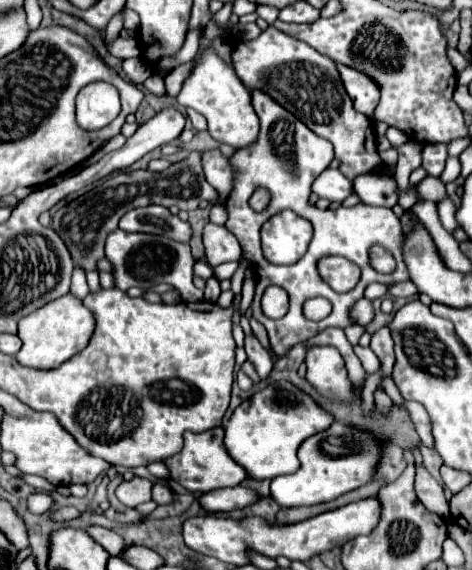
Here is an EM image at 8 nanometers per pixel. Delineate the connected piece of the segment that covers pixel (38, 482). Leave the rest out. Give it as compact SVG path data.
M22 474L20 478L23 481L30 483L35 490L51 492L56 489L56 487L40 476L37 477L36 475Z

